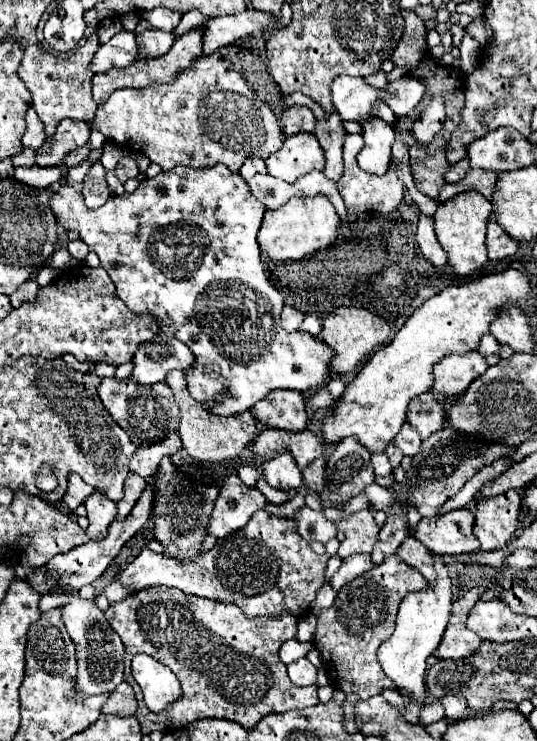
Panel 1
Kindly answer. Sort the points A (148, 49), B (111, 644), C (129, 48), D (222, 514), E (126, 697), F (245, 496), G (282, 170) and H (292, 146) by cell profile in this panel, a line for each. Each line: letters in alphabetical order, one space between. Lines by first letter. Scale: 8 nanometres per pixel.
A
B
C
D F
E
G H

